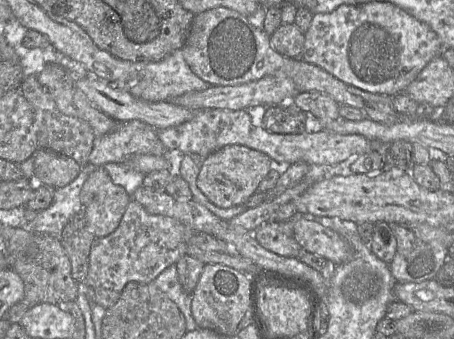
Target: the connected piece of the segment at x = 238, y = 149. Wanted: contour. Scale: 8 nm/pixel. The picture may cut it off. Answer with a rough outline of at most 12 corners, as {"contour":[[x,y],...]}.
{"contour":[[227,145],[203,159],[197,186],[217,207],[245,204],[273,168]]}

